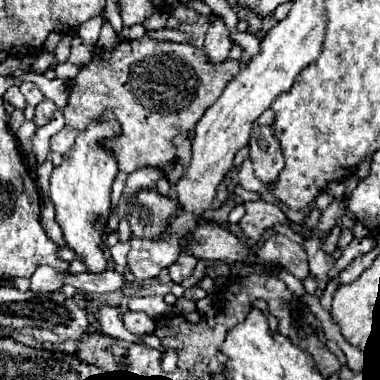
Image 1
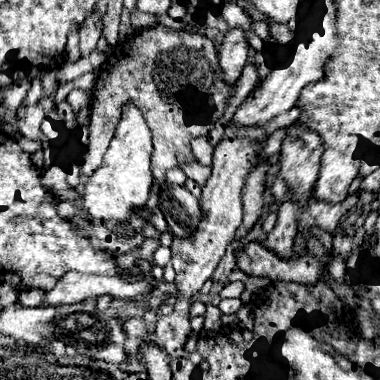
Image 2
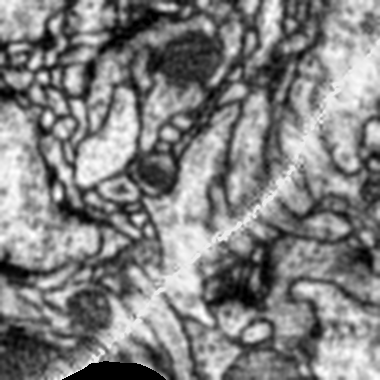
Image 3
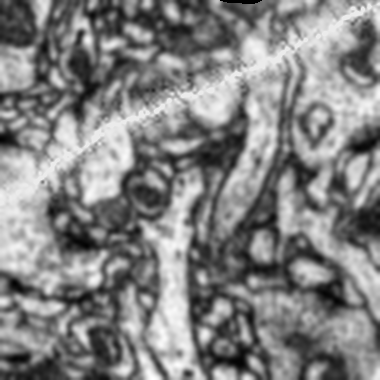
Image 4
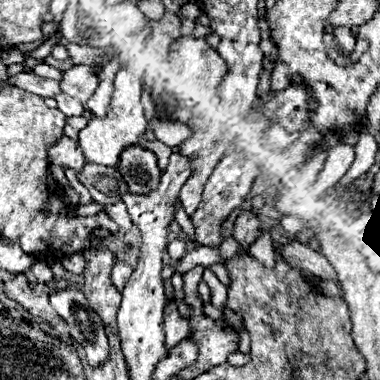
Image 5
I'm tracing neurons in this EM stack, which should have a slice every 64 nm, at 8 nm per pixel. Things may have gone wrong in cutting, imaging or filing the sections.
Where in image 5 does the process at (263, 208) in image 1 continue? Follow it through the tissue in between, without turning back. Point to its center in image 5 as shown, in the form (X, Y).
(248, 226)

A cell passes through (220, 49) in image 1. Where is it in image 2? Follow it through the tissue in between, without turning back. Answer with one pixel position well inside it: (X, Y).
(233, 55)

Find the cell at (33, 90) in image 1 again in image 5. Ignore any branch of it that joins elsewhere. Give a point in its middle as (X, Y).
(69, 106)

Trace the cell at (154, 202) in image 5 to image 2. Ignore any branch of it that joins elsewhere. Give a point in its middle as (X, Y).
(194, 262)

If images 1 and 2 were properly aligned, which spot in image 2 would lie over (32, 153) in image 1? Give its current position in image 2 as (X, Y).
(61, 183)

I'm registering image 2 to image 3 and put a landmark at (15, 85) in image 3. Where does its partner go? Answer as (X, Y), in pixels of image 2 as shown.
(21, 124)

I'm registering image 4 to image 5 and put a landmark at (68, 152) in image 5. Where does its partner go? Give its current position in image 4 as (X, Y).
(66, 197)

